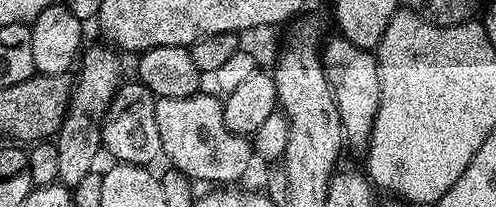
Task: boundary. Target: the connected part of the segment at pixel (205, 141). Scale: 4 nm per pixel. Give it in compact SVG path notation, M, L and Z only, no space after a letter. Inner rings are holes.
M198 93L191 97L167 97L158 99L155 105L155 126L159 129L161 150L164 158L170 159L172 168L181 171L194 181L209 183L205 185L237 185L255 163L253 144L246 136L232 135L227 129L227 121L223 121L223 102L216 94Z

